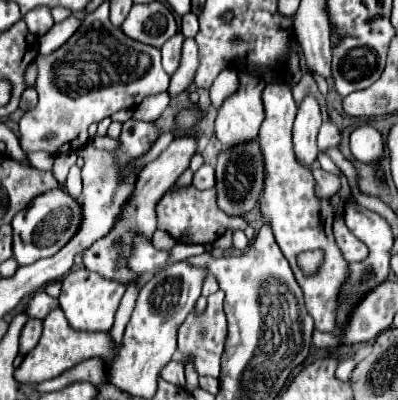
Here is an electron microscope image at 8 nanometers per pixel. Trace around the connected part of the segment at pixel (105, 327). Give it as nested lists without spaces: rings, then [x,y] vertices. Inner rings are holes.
[[[75,270],[63,278],[63,290],[59,296],[59,304],[61,304],[61,310],[65,312],[69,324],[75,330],[109,332],[113,328],[115,312],[119,308],[123,292],[125,290],[123,290],[123,286],[119,286],[119,282],[111,282],[89,270]]]

